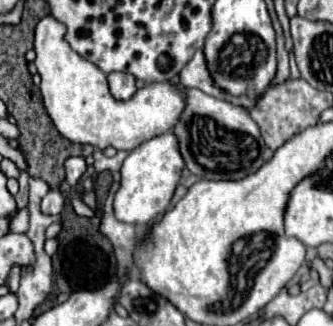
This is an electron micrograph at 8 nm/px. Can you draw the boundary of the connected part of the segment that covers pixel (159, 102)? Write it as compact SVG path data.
M45 16L35 28L35 66L41 74L41 94L55 128L75 144L91 144L99 150L113 146L117 150L135 150L153 136L165 134L177 124L185 96L171 82L145 84L131 100L117 102L107 86L107 76L85 58L77 56L65 42L65 26L53 16Z

